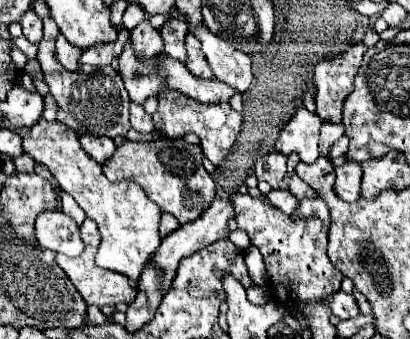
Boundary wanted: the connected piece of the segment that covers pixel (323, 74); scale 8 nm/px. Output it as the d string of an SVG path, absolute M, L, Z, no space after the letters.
M359 42L345 50L343 54L319 62L313 70L315 74L315 106L317 116L323 122L341 122L341 108L347 94L353 90L353 78L361 66L365 46Z

